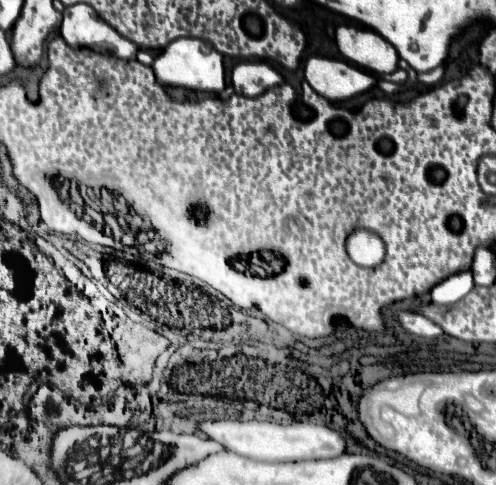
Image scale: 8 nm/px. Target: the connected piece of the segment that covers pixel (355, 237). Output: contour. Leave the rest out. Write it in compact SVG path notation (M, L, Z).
M358 228L348 236L346 252L354 264L358 264L362 268L374 268L374 266L382 264L382 260L386 256L386 244L372 230Z

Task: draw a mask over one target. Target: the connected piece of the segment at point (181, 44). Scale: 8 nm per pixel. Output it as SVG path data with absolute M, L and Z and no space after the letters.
M180 38L168 44L160 56L156 56L154 64L154 74L160 84L170 84L170 86L182 86L190 90L202 90L202 92L222 92L226 82L224 82L224 62L222 54L208 44L206 40L200 38Z

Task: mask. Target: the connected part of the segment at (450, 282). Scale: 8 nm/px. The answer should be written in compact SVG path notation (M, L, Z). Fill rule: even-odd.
M462 270L458 274L448 276L440 284L432 288L432 302L434 304L454 304L462 300L474 288L474 278L470 270Z

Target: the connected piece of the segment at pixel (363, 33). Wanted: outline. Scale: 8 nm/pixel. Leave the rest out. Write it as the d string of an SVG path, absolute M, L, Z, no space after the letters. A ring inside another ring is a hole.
M342 24L336 28L336 44L340 54L360 68L378 74L398 70L398 52L374 30Z

